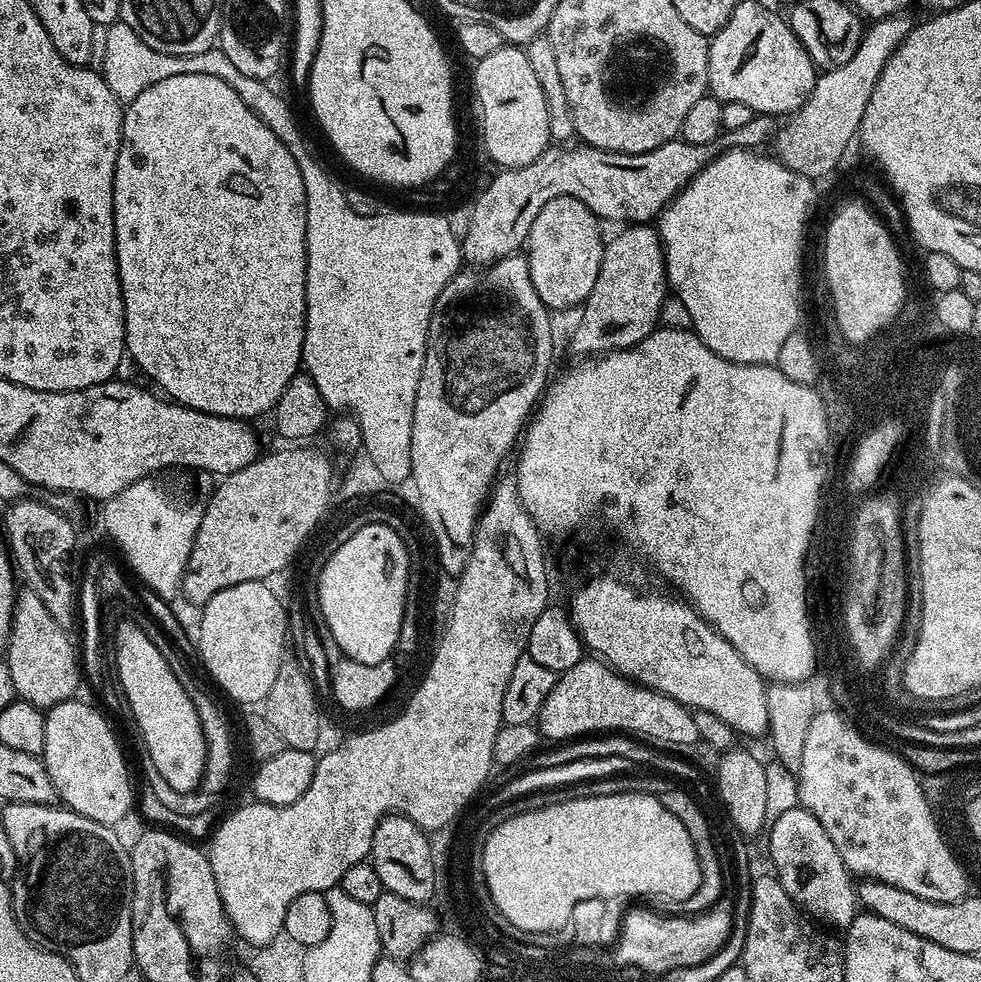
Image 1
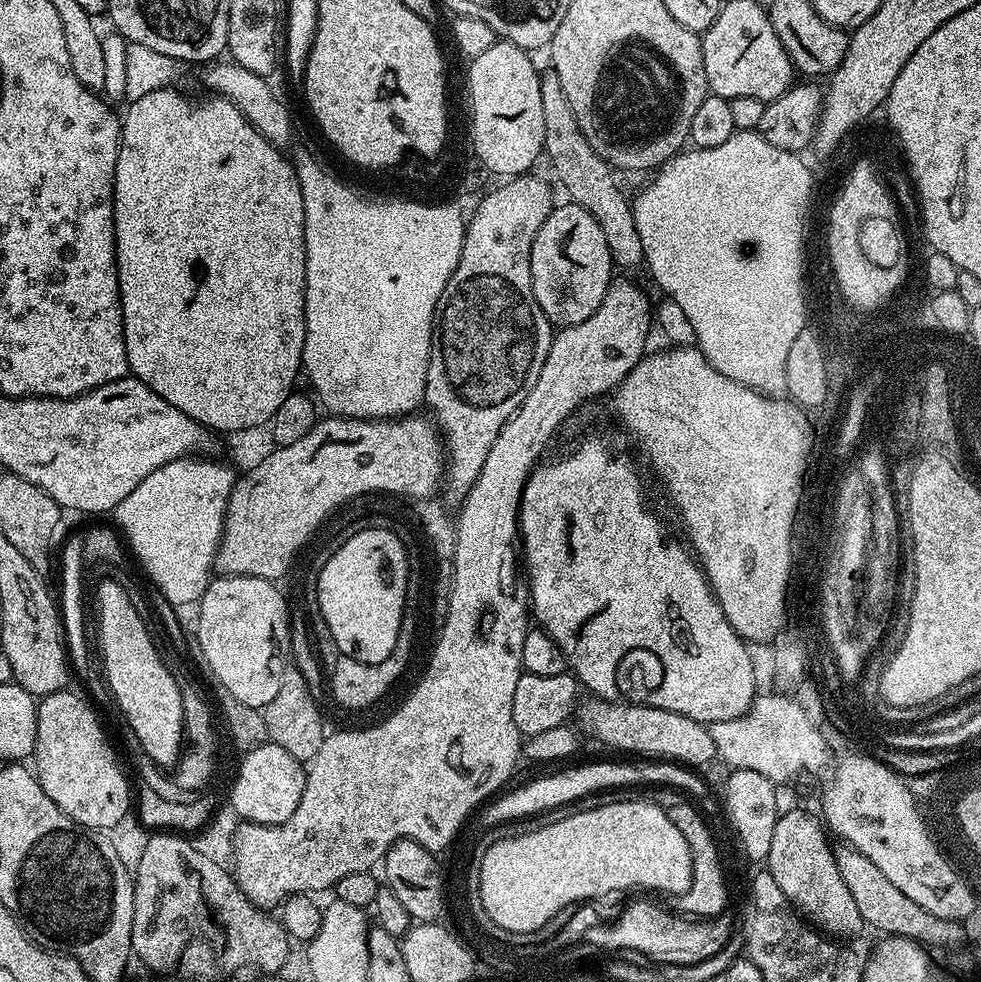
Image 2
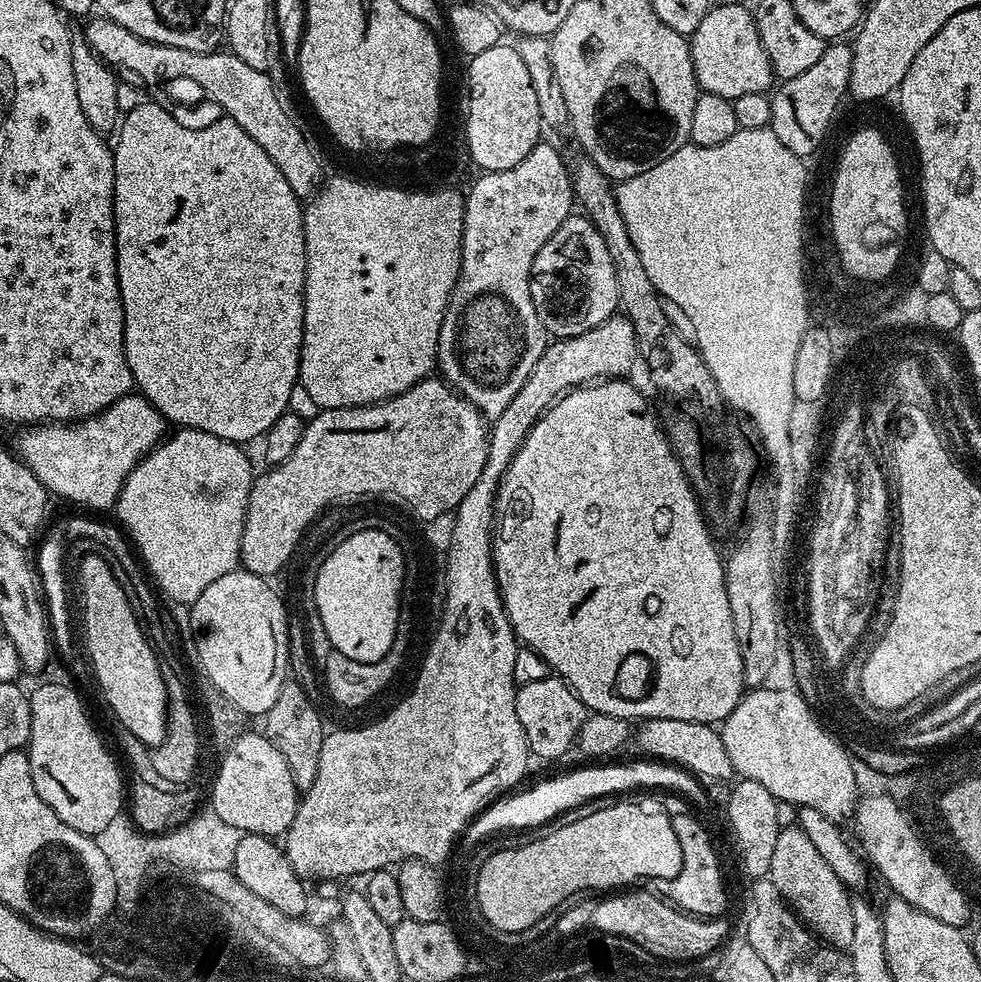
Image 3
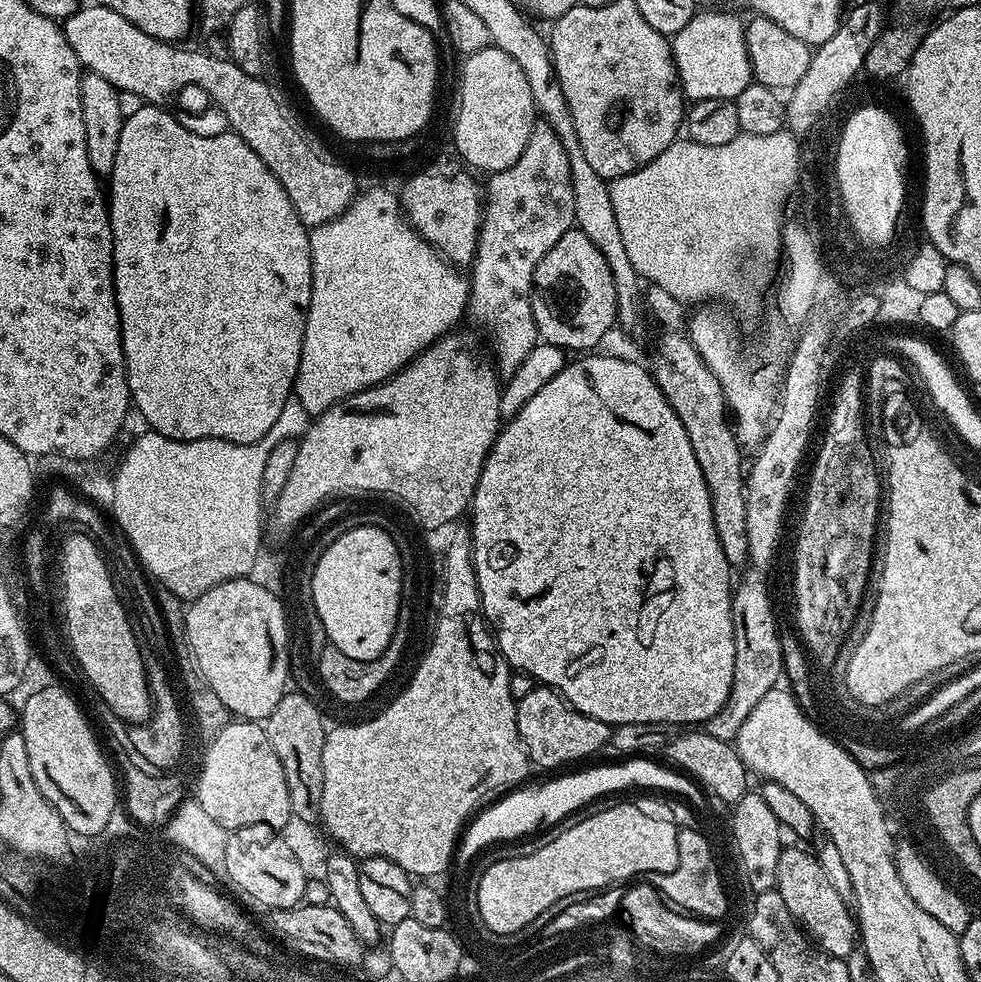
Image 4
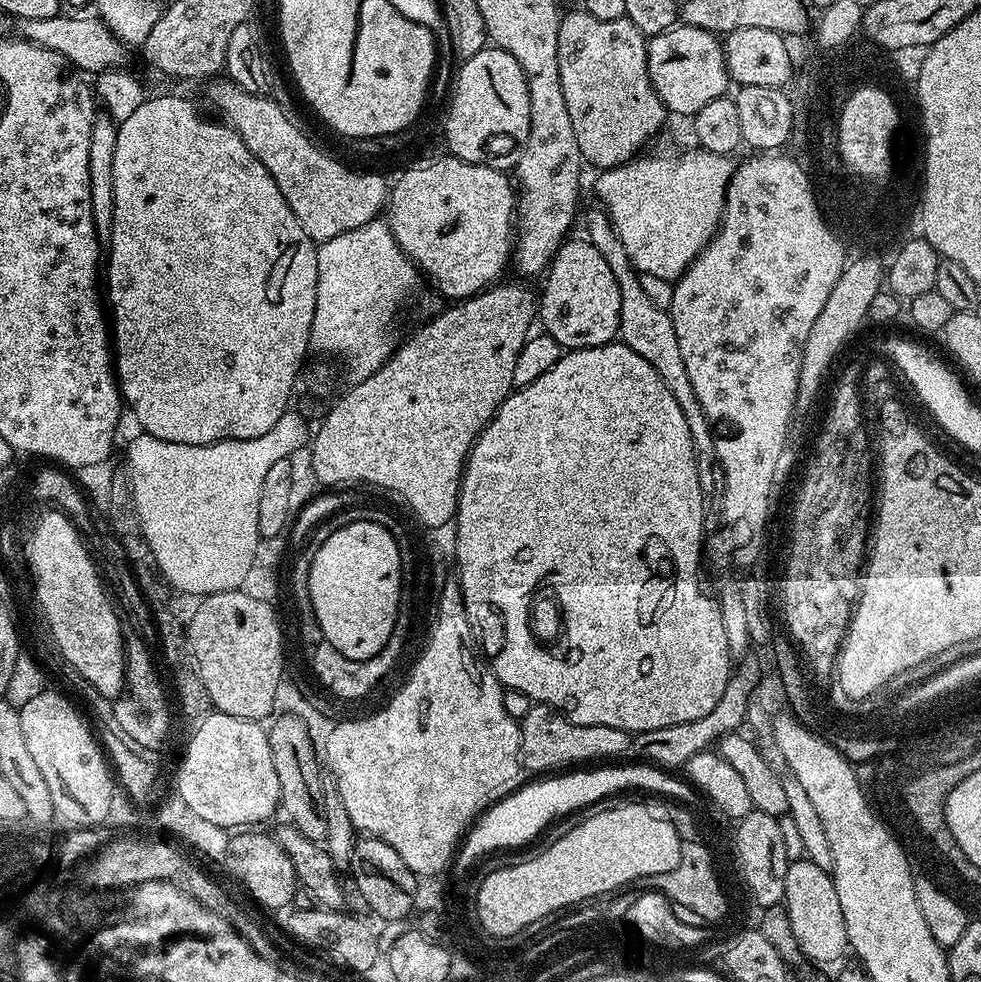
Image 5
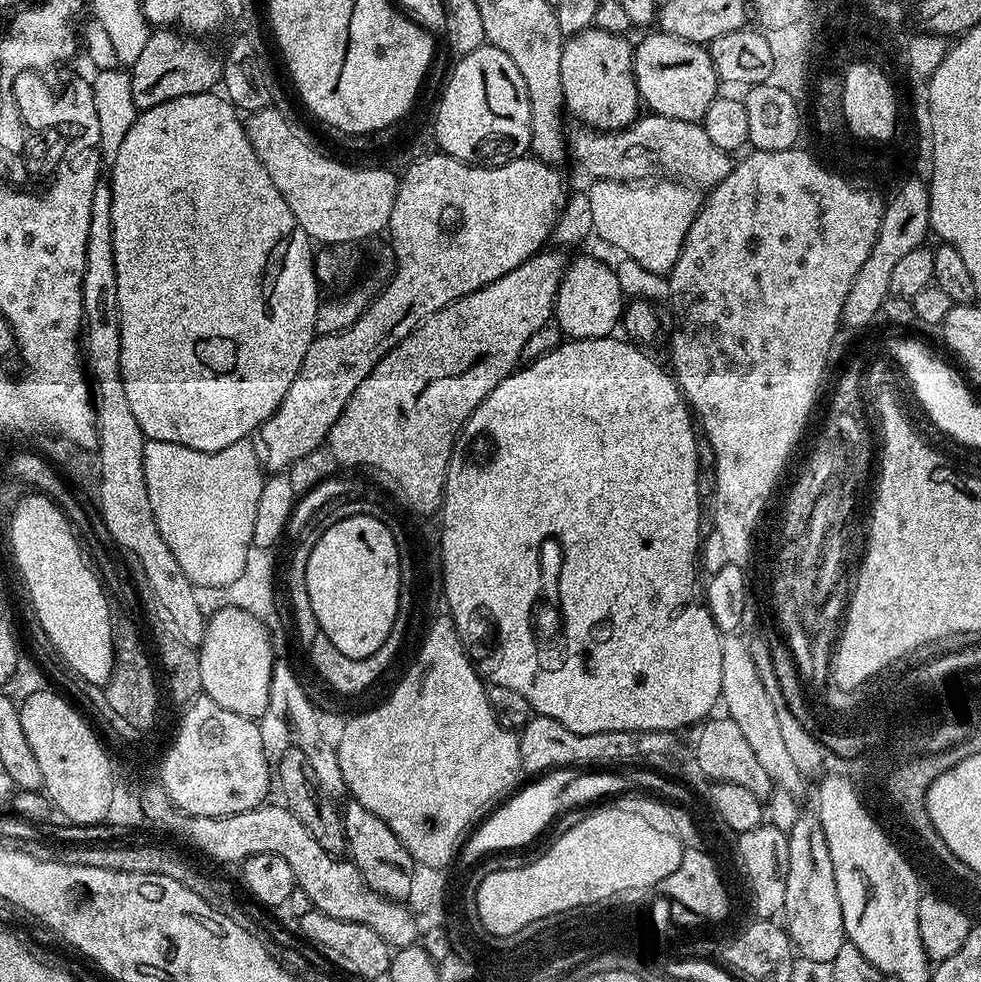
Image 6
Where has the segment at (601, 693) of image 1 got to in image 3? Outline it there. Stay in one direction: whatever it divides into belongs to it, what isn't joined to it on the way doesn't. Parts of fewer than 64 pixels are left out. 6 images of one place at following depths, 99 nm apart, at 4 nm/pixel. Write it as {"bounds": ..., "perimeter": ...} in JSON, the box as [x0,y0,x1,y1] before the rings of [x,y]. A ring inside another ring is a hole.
{"bounds":[634,718,733,782],"perimeter":[[[654,718],[643,721],[635,729],[634,744],[637,744],[648,755],[645,757],[656,762],[677,765],[689,774],[703,778],[705,781],[728,782],[733,779],[732,763],[726,754],[726,746],[722,746],[720,733],[713,725],[682,722],[674,718]]]}

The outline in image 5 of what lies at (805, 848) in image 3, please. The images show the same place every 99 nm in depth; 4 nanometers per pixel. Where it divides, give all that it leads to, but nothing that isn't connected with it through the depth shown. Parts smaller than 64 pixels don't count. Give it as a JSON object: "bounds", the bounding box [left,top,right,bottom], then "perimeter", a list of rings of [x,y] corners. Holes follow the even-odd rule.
{"bounds":[783,858,849,964],"perimeter":[[[803,858],[791,861],[786,870],[786,890],[783,907],[790,918],[794,938],[801,953],[816,964],[828,964],[849,951],[846,922],[842,918],[842,906],[838,906],[838,894],[831,875]]]}

